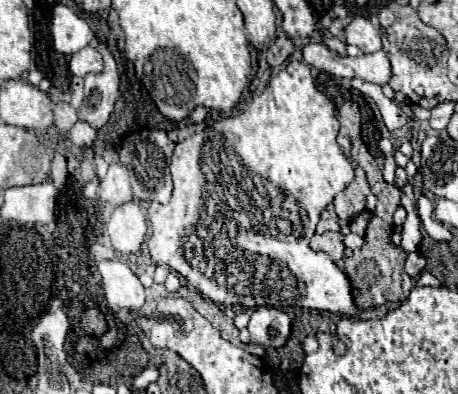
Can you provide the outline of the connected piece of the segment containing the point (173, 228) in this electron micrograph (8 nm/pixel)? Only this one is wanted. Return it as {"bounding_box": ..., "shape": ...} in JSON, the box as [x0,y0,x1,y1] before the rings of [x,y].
{"bounding_box":[148,60,360,318],"shape":[[[288,60],[286,68],[280,70],[268,84],[268,88],[256,96],[252,100],[252,104],[234,116],[222,118],[214,124],[210,124],[204,132],[196,132],[194,136],[182,140],[176,144],[172,160],[170,160],[170,174],[172,174],[172,182],[174,182],[174,190],[172,190],[172,198],[168,204],[160,204],[160,202],[152,202],[148,208],[148,250],[150,256],[156,264],[166,264],[172,270],[180,272],[198,292],[202,292],[204,298],[212,300],[218,306],[234,306],[240,304],[244,308],[254,308],[254,306],[272,306],[272,308],[310,308],[310,310],[324,310],[324,312],[334,312],[334,314],[344,314],[354,318],[360,310],[354,302],[354,294],[352,294],[352,282],[346,276],[344,270],[340,270],[332,258],[324,252],[314,252],[310,250],[308,242],[314,236],[314,228],[320,220],[320,212],[334,200],[334,196],[344,190],[352,178],[354,178],[354,170],[350,166],[350,162],[346,160],[346,156],[342,154],[340,146],[336,144],[336,136],[340,130],[338,118],[336,118],[336,108],[334,102],[316,88],[316,82],[310,74],[310,66],[300,62],[300,60]]]}

